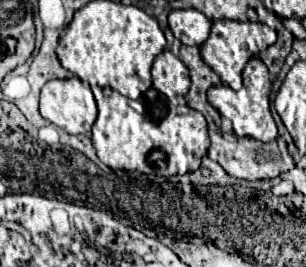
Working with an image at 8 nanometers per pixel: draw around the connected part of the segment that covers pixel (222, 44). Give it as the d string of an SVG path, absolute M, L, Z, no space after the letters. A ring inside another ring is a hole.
M215 21L211 25L211 35L209 39L199 47L203 61L221 77L223 83L227 83L231 89L241 89L241 71L247 65L251 57L257 57L263 49L273 45L277 41L277 33L269 29L263 23L251 23L251 21Z

